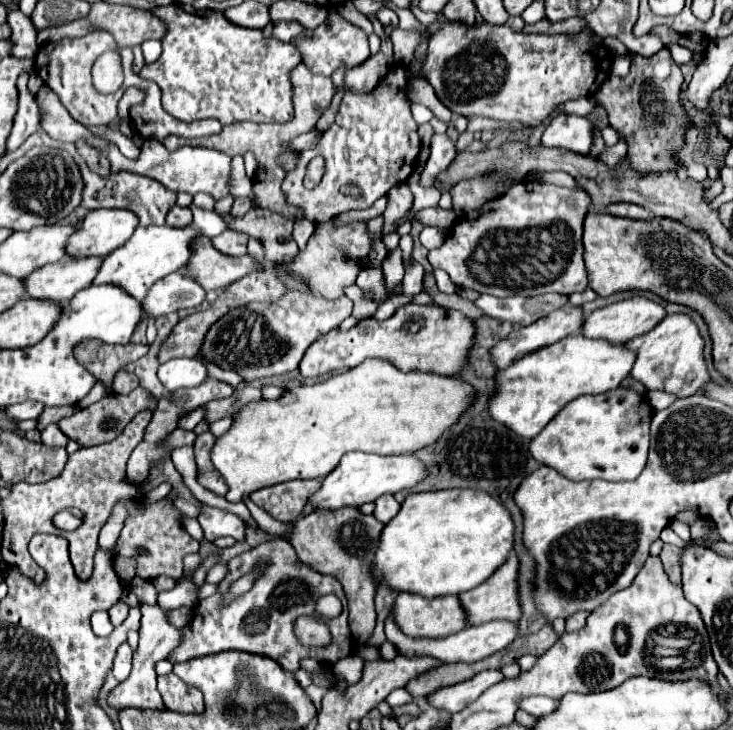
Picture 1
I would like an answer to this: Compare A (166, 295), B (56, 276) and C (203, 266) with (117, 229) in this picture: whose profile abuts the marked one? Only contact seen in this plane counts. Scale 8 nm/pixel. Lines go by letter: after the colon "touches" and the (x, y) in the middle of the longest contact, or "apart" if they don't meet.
A: apart
B: touches (84, 257)
C: apart

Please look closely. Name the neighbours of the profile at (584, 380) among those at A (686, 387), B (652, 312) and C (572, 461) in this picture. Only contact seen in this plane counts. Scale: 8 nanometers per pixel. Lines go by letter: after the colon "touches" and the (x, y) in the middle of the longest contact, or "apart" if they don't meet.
A: touches (633, 361)
B: touches (601, 339)
C: touches (569, 403)

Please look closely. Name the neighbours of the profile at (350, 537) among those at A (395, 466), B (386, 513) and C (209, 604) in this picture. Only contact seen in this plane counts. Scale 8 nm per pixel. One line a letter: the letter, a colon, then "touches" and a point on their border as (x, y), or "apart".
A: touches (336, 508)
B: touches (377, 519)
C: touches (331, 576)

